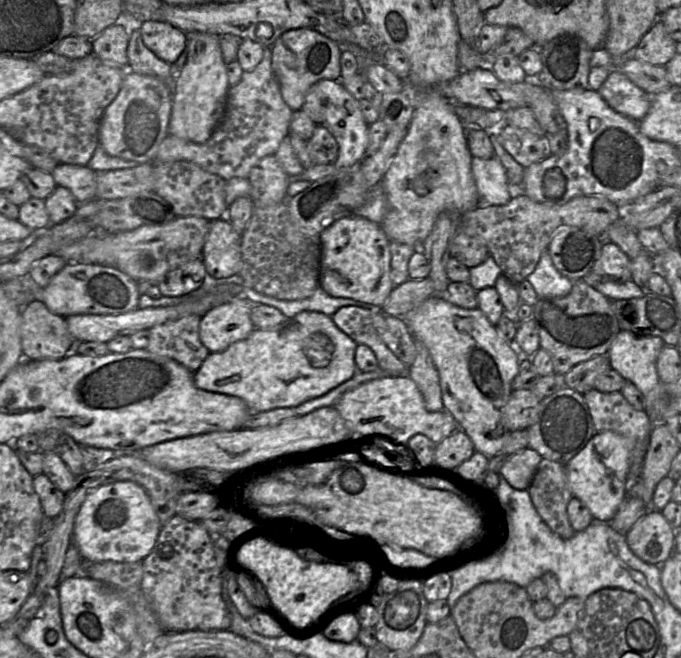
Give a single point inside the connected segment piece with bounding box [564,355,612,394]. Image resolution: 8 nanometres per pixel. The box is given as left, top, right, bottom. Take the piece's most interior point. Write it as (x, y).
(582, 378)

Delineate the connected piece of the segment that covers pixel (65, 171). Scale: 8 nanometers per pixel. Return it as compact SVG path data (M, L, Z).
M59 163L51 174L56 185L69 189L79 204L96 198L97 173L87 165Z

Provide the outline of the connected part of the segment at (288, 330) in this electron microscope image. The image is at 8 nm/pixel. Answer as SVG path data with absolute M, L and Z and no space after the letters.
M302 311L279 328L254 329L248 337L232 343L226 350L210 352L194 372L193 379L200 389L241 398L251 412L296 407L352 378L358 371L354 361L356 347L356 342L336 326L331 316Z

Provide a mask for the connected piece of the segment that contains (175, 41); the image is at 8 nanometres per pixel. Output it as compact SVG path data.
M144 21L139 28L144 45L168 64L174 64L184 51L188 35L162 21Z

